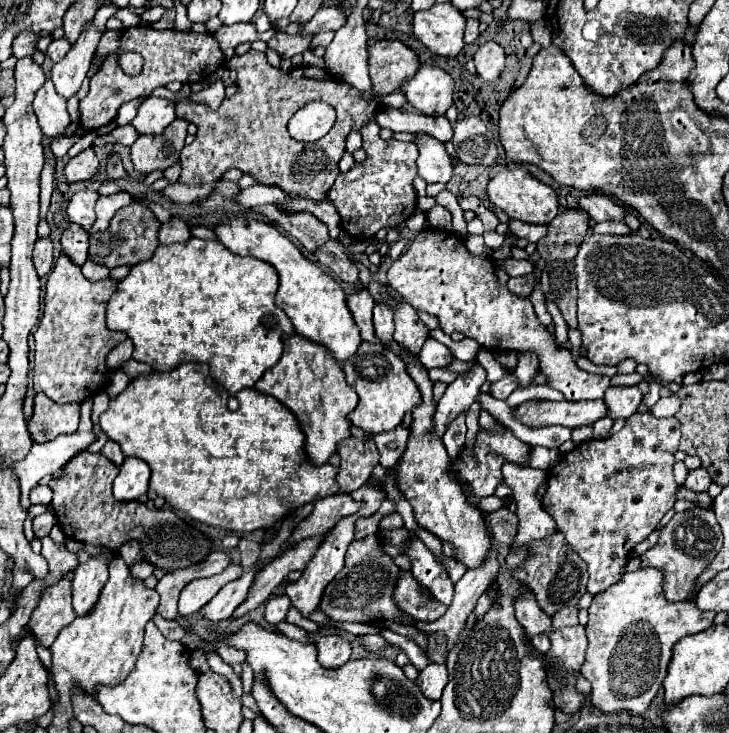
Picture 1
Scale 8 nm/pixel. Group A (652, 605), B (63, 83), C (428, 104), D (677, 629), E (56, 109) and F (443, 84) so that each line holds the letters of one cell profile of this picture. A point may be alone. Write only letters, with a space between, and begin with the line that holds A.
A D
B
C F
E

